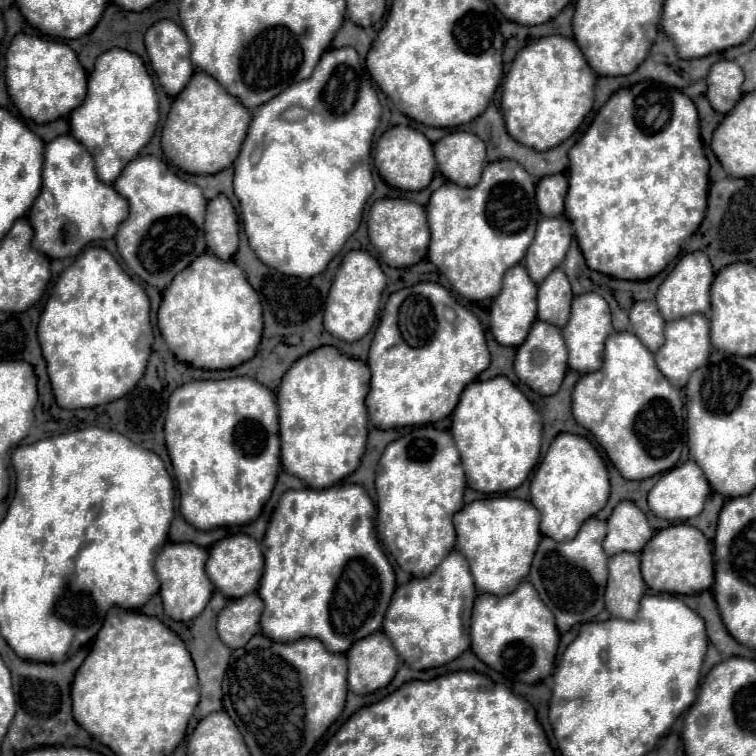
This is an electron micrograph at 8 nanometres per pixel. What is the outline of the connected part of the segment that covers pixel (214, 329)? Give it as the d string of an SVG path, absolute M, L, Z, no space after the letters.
M202 253L184 271L172 279L162 295L158 309L158 329L178 361L200 369L230 369L252 359L262 337L262 307L256 291L246 281L246 273L234 261L216 259L212 253Z

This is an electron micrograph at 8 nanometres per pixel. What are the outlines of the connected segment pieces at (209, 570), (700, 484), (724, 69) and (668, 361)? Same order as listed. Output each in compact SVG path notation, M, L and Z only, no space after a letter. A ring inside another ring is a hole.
M236 533L230 537L220 539L210 547L210 557L206 561L205 570L212 585L228 599L236 599L240 595L248 595L256 591L260 575L264 569L264 557L262 557L262 547L260 543L244 533Z
M690 459L682 465L676 465L674 469L666 471L658 483L652 487L652 491L648 493L648 507L652 509L652 513L656 513L660 519L668 519L668 521L684 521L690 517L696 517L702 509L704 509L704 501L706 495L710 493L710 485L704 477L704 473L700 471L700 467Z
M728 59L714 63L706 77L706 83L708 83L706 97L712 109L718 113L728 113L742 97L742 91L740 91L742 81L744 81L744 73L738 63Z
M694 313L694 315L688 315L688 317L666 323L666 327L664 327L666 341L660 347L660 351L656 351L656 365L672 385L684 387L690 373L706 363L706 359L710 355L710 335L708 335L708 331L710 331L708 317L702 315L702 313Z

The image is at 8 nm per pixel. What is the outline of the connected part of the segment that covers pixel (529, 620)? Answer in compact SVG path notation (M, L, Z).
M524 579L508 595L478 595L470 625L472 651L494 671L512 681L538 683L550 675L558 651L558 629L552 611L544 605L530 581Z

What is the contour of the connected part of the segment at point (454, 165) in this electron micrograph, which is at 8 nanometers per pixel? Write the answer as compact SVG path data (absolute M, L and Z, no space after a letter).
M454 131L434 143L438 171L460 187L474 187L486 165L484 141L468 131Z

